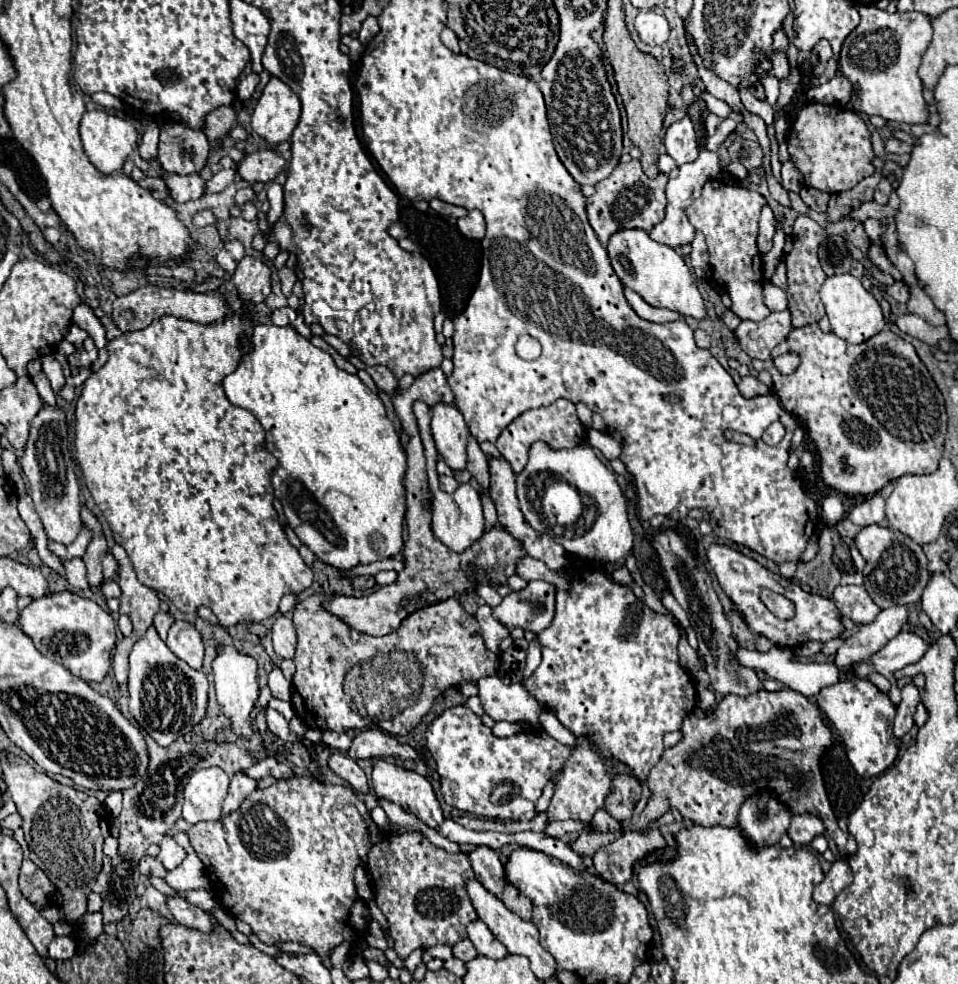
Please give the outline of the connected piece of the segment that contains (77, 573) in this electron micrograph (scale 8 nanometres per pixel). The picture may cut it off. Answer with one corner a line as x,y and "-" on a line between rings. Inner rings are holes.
69,560
63,562
65,570
67,570
67,582
77,588
77,590
89,590
89,582
87,582
87,574
85,574
85,564
83,560

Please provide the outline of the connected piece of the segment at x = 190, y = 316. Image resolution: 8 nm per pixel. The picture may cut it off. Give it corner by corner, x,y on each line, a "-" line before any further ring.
145,286
139,288
127,296
121,296
113,302
113,322
121,332
133,332
147,328
153,320
171,314
183,320
199,322
199,324
213,324
215,320
223,320
229,314
229,304
223,294
197,294
197,292
181,292
175,288
157,288
157,286

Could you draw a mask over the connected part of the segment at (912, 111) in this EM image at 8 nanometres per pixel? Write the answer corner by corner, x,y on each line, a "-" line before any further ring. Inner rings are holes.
861,4
857,10
861,14
861,22
845,38
837,66
841,76
845,76
855,90
855,104
849,102
845,108
867,116
877,114
899,124
927,122
927,106
921,94
923,84
917,76
917,68
931,42
931,18
919,12
889,14
873,4

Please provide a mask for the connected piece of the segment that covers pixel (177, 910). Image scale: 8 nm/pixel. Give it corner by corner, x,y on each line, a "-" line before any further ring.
167,896
167,908
169,908
169,912
173,914
173,918
175,918
179,924
189,926
189,928
197,928
197,930
201,930
201,932
209,932
209,930
211,930
211,920
209,920
209,916
207,916
201,908
189,904
185,898

